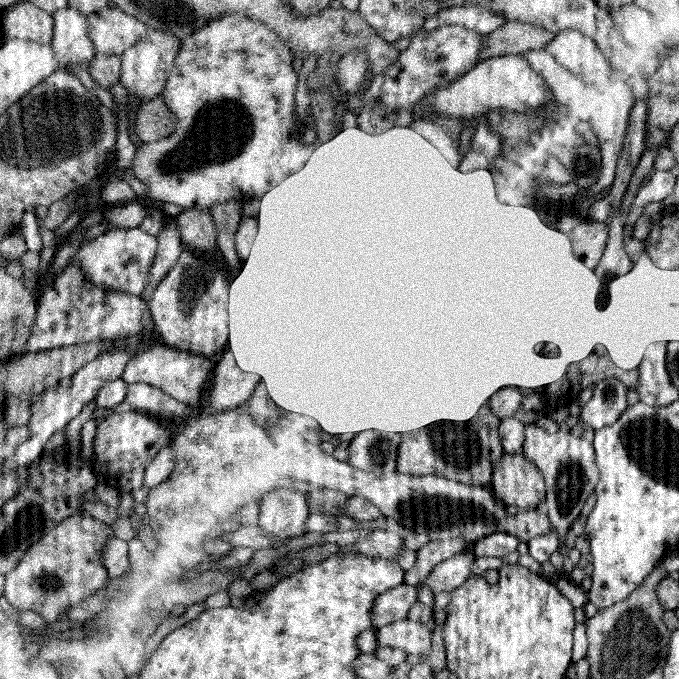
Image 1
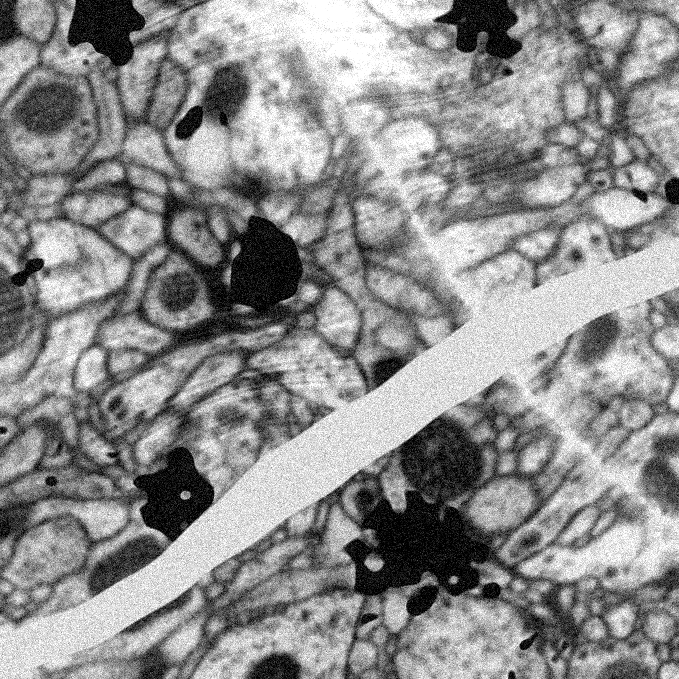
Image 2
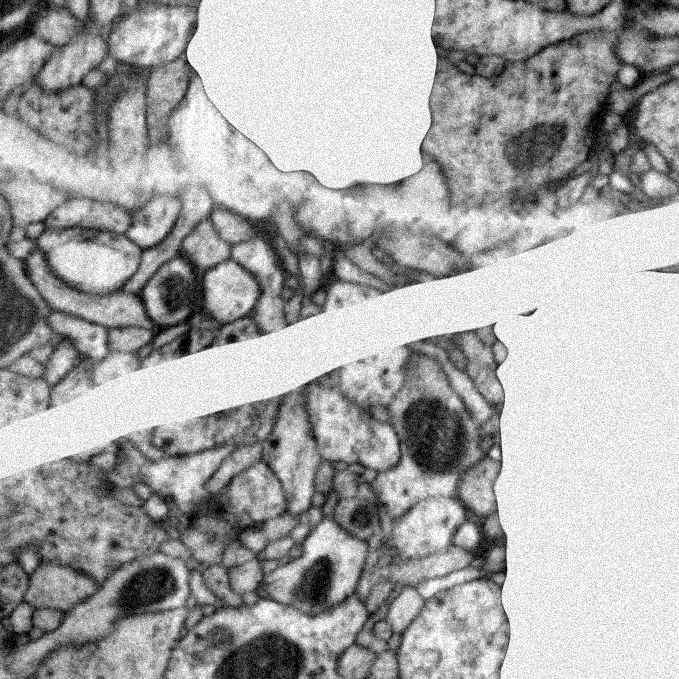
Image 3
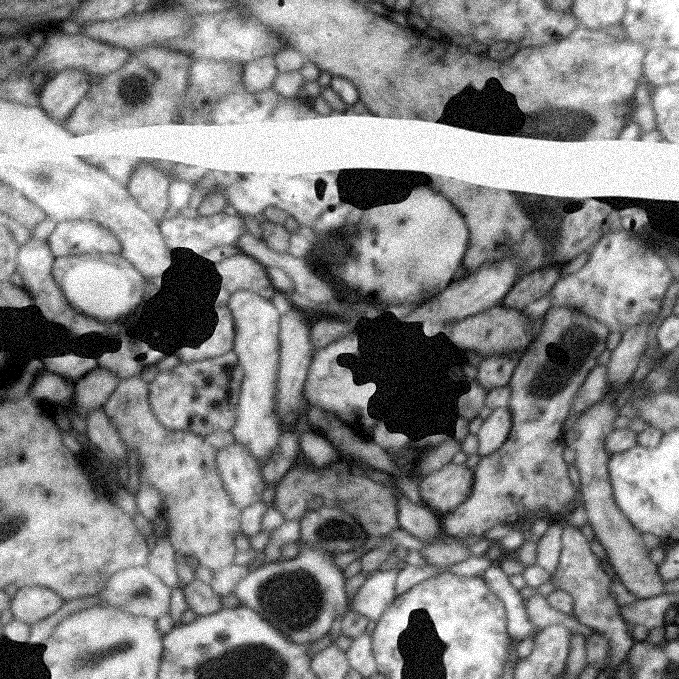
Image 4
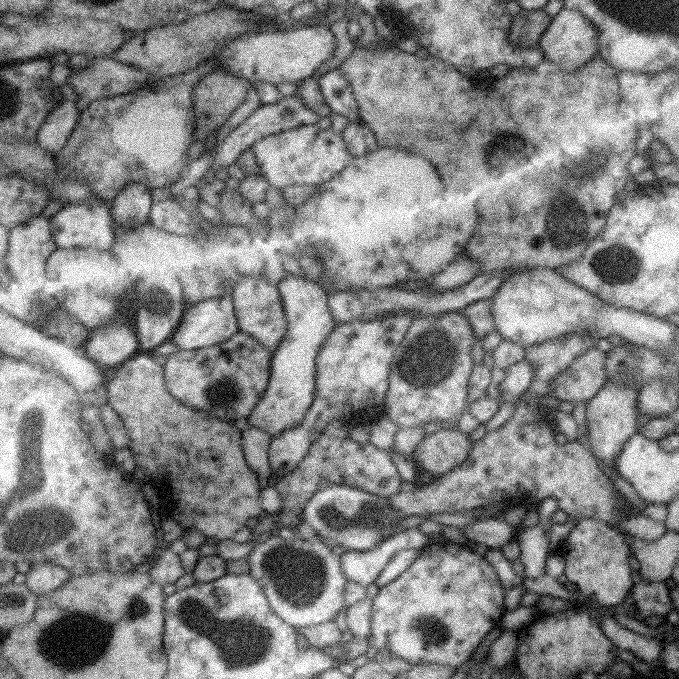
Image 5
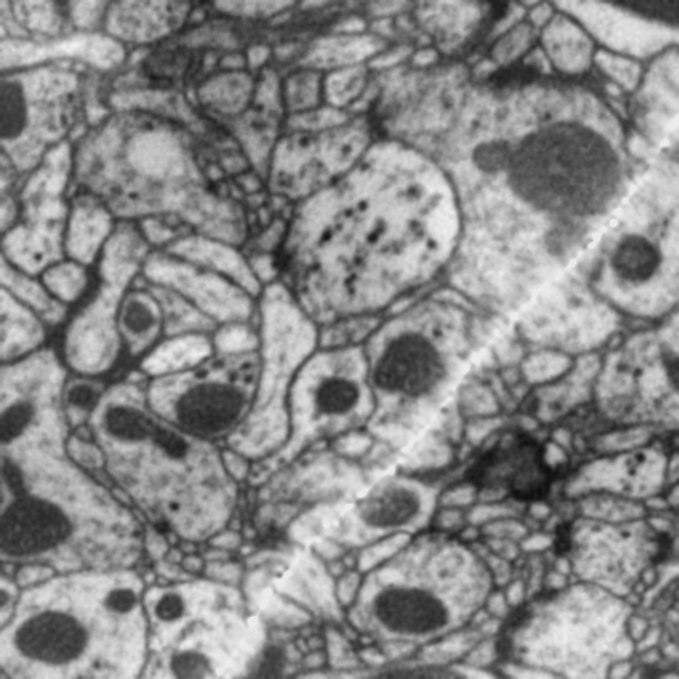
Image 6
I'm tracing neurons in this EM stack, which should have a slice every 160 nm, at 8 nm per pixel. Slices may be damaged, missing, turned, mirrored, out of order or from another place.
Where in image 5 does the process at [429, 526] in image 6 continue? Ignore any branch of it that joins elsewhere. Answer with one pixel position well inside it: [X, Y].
[348, 517]

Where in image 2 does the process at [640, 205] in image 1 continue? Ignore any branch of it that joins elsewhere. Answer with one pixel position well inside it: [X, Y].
[640, 177]

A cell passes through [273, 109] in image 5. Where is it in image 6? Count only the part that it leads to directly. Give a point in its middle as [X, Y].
[323, 118]

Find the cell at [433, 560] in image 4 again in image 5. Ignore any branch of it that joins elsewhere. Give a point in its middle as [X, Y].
[494, 534]

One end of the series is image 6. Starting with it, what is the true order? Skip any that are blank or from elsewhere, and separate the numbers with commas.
6, 5, 4, 3, 2, 1

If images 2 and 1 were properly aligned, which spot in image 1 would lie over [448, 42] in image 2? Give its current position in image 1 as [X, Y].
[451, 43]

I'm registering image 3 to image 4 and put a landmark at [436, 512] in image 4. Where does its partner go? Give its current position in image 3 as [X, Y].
[454, 508]

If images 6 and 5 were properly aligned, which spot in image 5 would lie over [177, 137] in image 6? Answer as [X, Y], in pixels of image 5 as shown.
[177, 126]

